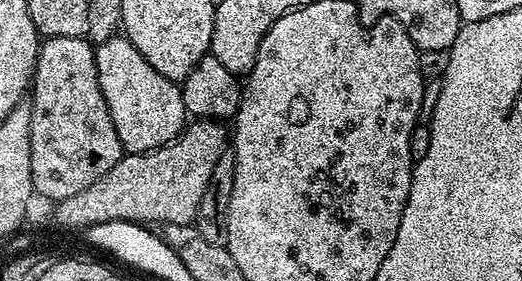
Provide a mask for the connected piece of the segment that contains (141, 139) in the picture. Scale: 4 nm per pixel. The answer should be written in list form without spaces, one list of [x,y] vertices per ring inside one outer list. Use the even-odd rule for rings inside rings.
[[[116,33],[113,39],[104,39],[95,44],[96,69],[98,71],[98,85],[102,89],[102,97],[106,97],[106,109],[110,109],[110,121],[114,121],[114,133],[118,133],[118,141],[124,146],[125,152],[137,155],[143,151],[153,151],[162,145],[172,143],[180,136],[186,126],[186,112],[180,83],[175,79],[162,77],[129,39],[123,34]]]

